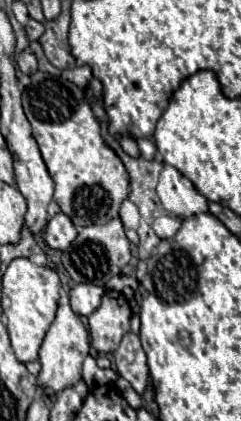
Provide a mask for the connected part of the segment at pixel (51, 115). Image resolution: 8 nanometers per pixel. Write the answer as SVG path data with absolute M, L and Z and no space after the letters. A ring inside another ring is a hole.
M36 71L30 81L22 93L22 105L48 173L54 179L54 201L76 227L108 223L118 217L120 205L128 197L130 179L120 157L106 145L90 101L78 85L62 77Z

